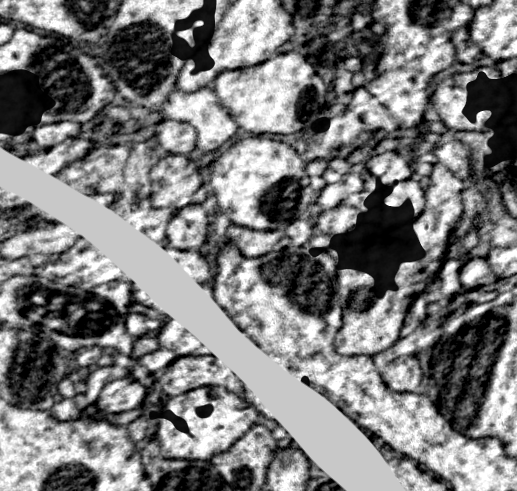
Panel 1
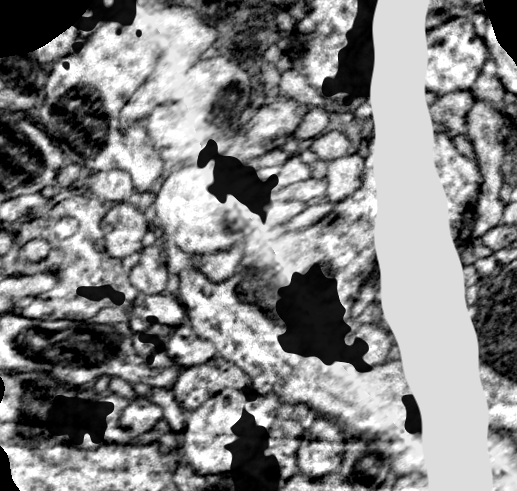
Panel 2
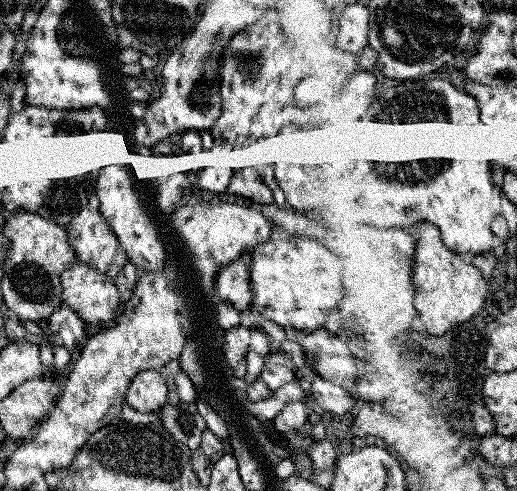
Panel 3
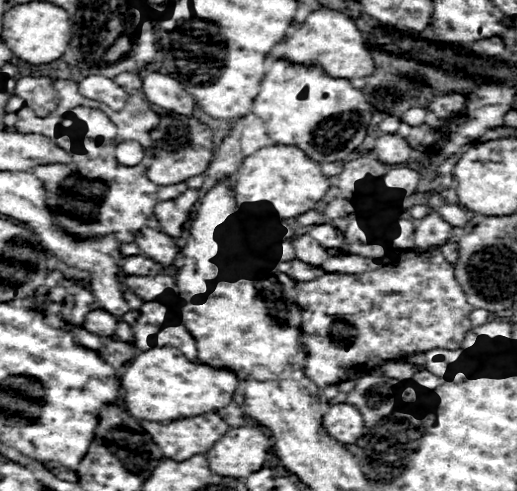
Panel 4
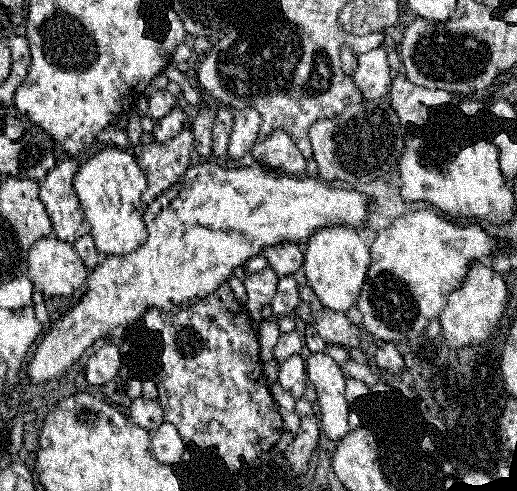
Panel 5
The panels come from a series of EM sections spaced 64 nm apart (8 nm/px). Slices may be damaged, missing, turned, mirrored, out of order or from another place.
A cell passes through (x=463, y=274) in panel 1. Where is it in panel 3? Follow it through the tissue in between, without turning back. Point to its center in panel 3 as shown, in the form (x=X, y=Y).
(x=213, y=446)

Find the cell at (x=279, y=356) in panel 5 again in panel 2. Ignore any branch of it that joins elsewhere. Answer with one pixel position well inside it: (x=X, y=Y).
(x=293, y=171)

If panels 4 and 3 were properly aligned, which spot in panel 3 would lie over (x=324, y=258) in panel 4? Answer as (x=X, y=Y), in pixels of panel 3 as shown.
(x=233, y=355)

